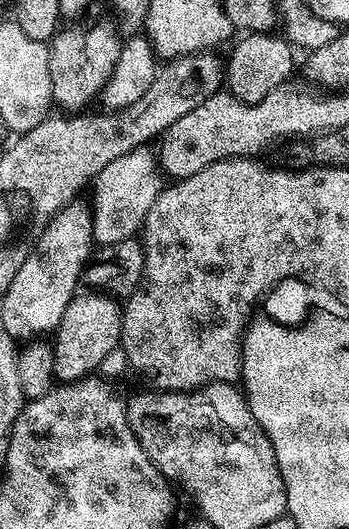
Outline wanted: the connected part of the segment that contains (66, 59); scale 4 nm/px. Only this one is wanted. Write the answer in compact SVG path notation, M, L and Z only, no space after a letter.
M91 26L88 30L67 30L56 33L49 43L49 80L51 101L63 112L83 112L91 101L103 93L119 59L121 38L107 26Z

